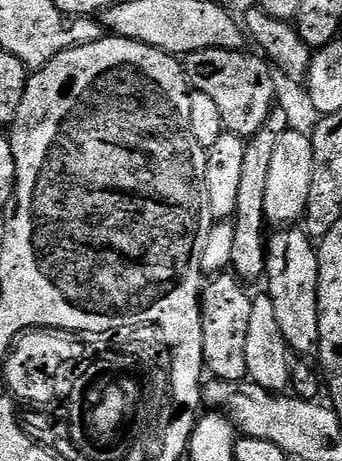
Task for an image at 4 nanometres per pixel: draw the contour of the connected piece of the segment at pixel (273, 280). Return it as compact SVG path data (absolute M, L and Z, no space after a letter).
M286 226L276 230L276 234L266 242L266 271L264 282L267 282L266 295L270 302L274 302L274 311L278 314L278 322L282 326L282 338L286 338L289 349L296 352L297 357L308 358L320 346L320 331L318 330L318 270L320 257L314 247L311 237L304 229L298 226Z

